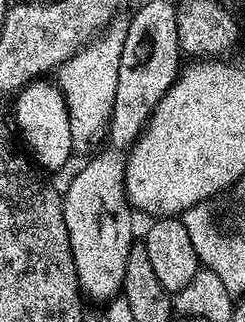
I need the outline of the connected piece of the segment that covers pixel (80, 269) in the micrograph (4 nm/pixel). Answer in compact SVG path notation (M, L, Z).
M128 27L127 36L123 40L123 56L119 60L119 84L113 101L113 113L107 123L107 138L109 134L109 142L117 150L105 150L101 158L90 157L86 161L90 162L70 180L69 191L64 191L63 194L63 220L67 224L67 236L71 240L71 256L75 256L75 272L81 293L86 299L94 298L100 304L108 303L121 294L123 272L127 272L127 252L131 252L135 241L135 214L125 197L126 151L141 137L142 130L149 125L149 118L164 95L145 94L145 46L141 46L141 42L133 42L133 30Z

